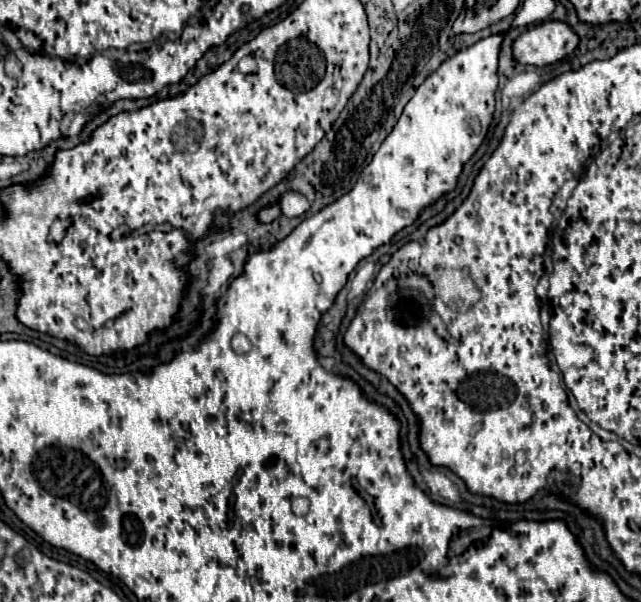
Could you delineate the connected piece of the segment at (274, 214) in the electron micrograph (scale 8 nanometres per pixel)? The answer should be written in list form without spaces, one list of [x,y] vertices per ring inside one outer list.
[[[271,203],[271,205],[263,207],[263,209],[257,213],[257,221],[259,221],[259,223],[271,223],[271,221],[275,221],[279,215],[281,215],[279,203]]]

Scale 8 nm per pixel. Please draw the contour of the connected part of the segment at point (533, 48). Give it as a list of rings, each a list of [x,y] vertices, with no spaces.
[[[547,21],[527,29],[513,43],[513,53],[525,65],[551,65],[569,55],[579,43],[577,33],[565,21]]]

